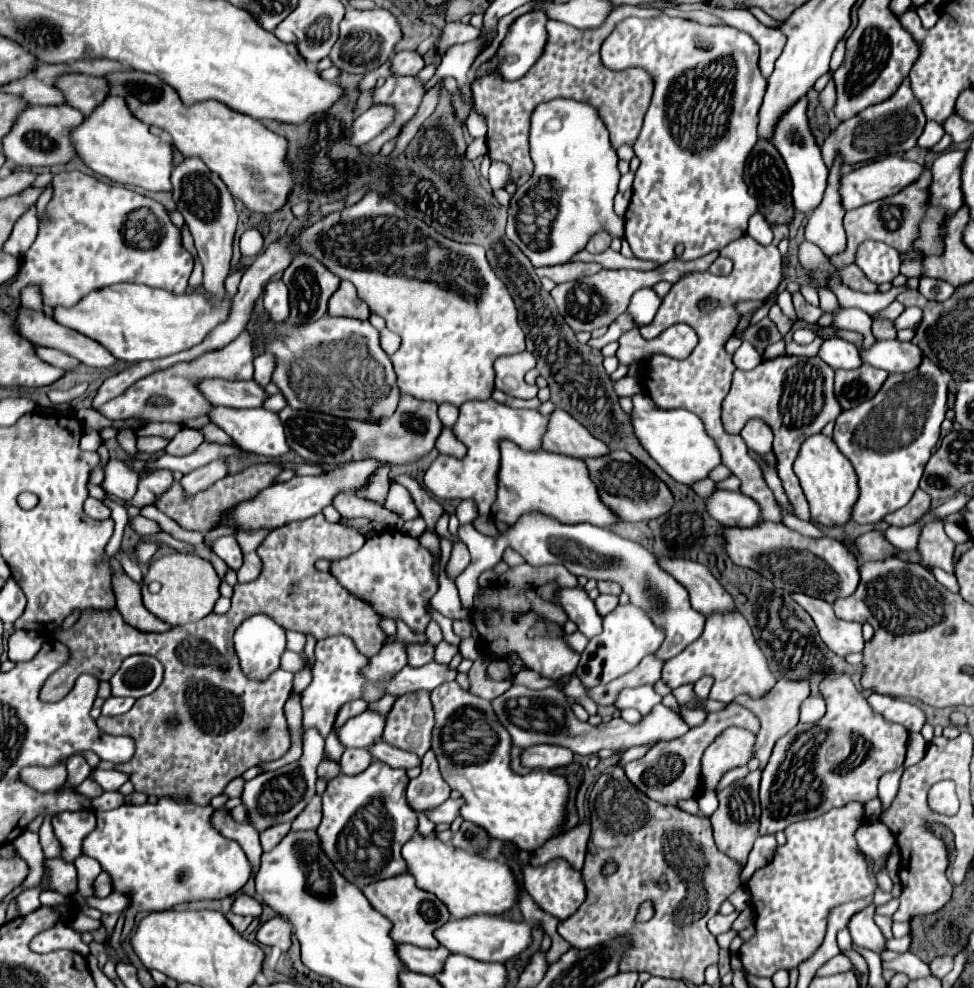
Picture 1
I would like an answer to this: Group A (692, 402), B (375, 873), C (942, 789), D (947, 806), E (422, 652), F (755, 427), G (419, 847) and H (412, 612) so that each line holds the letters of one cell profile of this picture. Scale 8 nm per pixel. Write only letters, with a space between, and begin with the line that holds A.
A
B
C D
E
F
G
H

